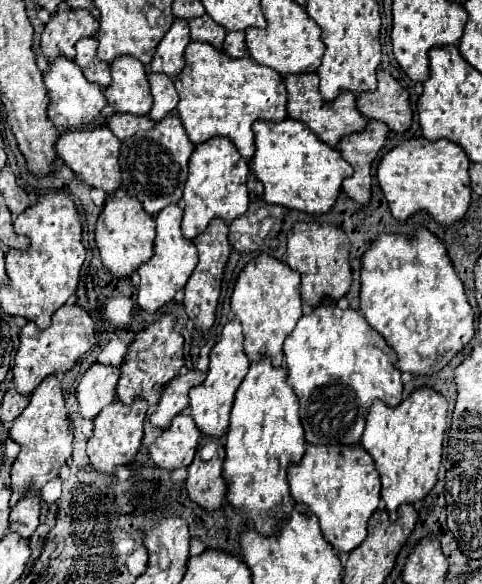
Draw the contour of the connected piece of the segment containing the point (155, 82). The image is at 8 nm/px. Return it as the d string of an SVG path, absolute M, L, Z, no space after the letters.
M148 72L148 82L150 82L152 98L154 98L154 104L152 104L152 110L148 116L154 122L158 122L176 108L178 94L176 94L172 78L164 76L162 72Z

